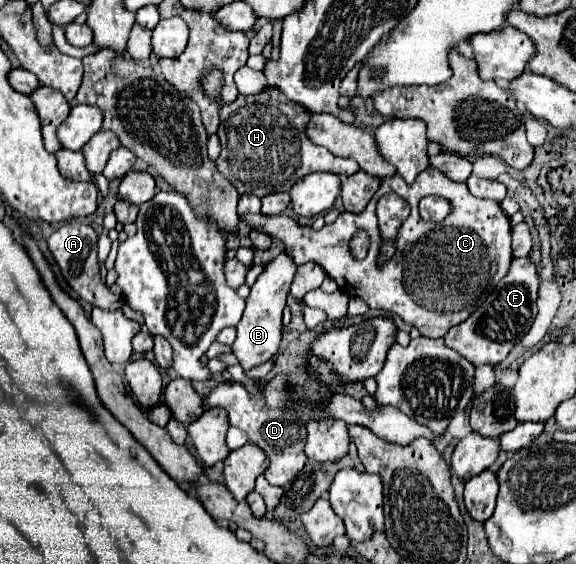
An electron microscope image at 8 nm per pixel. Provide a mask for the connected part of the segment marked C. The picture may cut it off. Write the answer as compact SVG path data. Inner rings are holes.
M432 166L420 172L412 186L408 186L398 174L384 178L380 190L374 194L364 212L342 212L334 224L326 224L322 230L300 226L296 220L284 214L244 214L242 220L246 220L250 228L262 230L282 240L296 266L306 262L322 266L322 270L338 284L340 292L348 296L360 296L370 308L398 314L406 324L416 326L426 338L444 338L452 326L462 324L488 298L490 282L492 288L496 288L496 284L508 274L512 262L510 220L500 204L472 196L466 182L454 182ZM388 192L396 192L400 198L404 198L412 212L394 238L394 256L384 262L384 266L376 266L382 246L376 202ZM426 194L440 194L442 198L450 200L454 218L446 218L440 224L424 222L418 216L418 202ZM360 228L370 234L372 244L368 256L362 262L356 262L348 252L348 242Z

